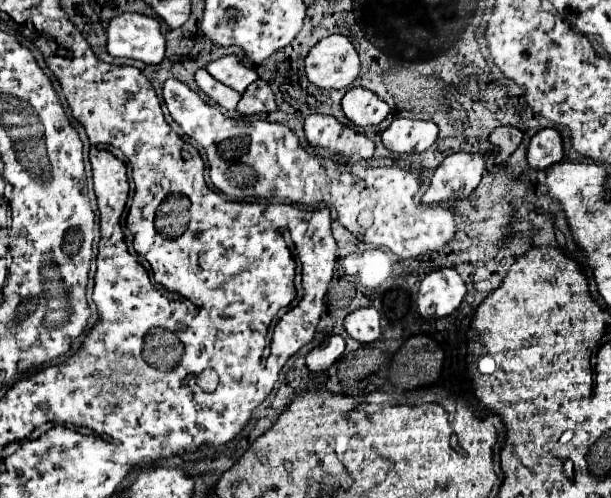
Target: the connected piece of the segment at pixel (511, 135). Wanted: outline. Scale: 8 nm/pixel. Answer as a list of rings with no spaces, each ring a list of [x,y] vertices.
[[[496,127],[490,135],[490,143],[494,143],[498,147],[498,157],[496,163],[504,163],[522,143],[524,131],[516,129],[516,127]]]

